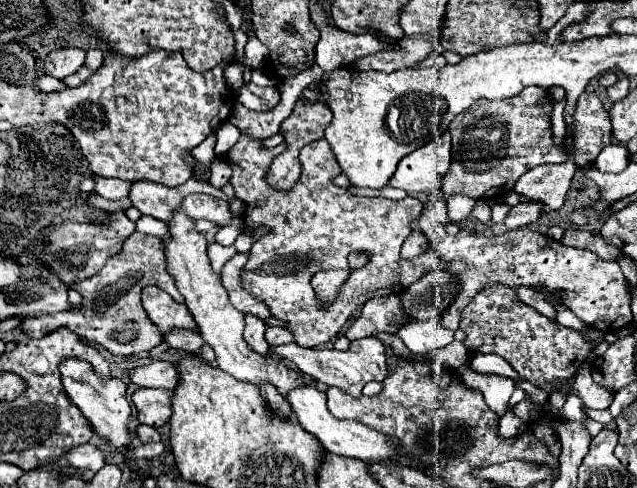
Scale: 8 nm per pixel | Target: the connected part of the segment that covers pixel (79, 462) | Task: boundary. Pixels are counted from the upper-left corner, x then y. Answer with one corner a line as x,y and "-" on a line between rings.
83,444
73,448
69,454
65,454
65,460
79,470
91,470
91,472
99,472
105,466
105,454
91,446
91,444

